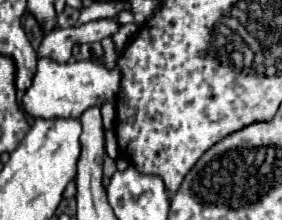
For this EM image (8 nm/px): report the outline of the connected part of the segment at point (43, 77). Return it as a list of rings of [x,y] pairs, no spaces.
[[[41,58],[37,64],[37,72],[33,76],[33,84],[27,88],[27,92],[21,98],[23,112],[27,112],[33,118],[79,118],[87,108],[101,106],[105,102],[115,102],[115,96],[119,92],[119,68],[107,70],[101,62],[65,62],[57,64],[49,58]]]

